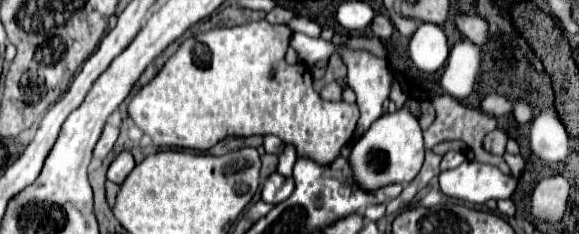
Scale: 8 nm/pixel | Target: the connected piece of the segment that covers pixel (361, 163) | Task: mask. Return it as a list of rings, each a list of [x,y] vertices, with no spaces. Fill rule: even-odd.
[[[394,111],[386,113],[378,121],[372,123],[372,127],[364,133],[364,137],[352,147],[350,153],[350,165],[356,183],[362,189],[378,189],[390,183],[406,185],[410,183],[420,167],[424,163],[424,141],[422,141],[422,129],[418,121],[406,113],[406,111]]]

